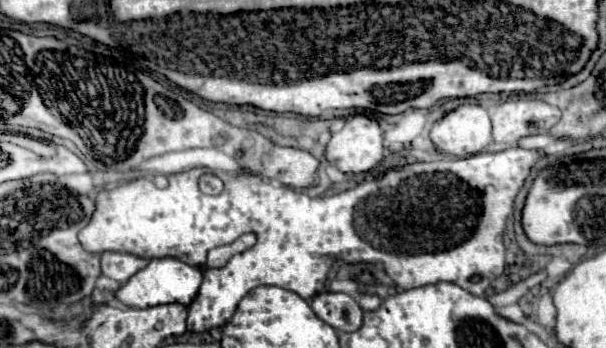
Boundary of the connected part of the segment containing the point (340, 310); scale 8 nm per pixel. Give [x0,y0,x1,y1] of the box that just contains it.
[311,291,363,331]

